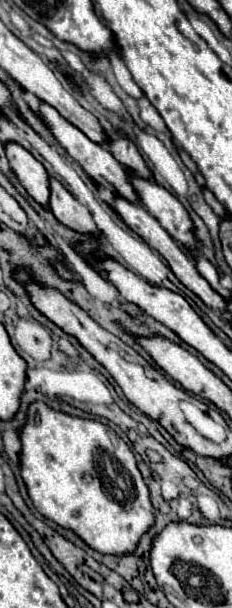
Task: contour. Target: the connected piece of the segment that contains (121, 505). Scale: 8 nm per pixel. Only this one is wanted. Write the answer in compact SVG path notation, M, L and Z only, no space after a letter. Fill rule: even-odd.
M34 401L28 405L26 423L20 429L20 441L20 475L26 483L34 507L46 519L56 521L60 527L72 529L78 537L82 537L82 541L86 541L92 549L100 553L124 555L134 551L138 539L152 525L154 515L148 487L136 467L134 453L122 439L114 443L108 427L100 421L70 417L62 411L54 411L44 401ZM86 475L90 475L92 481L86 481Z

